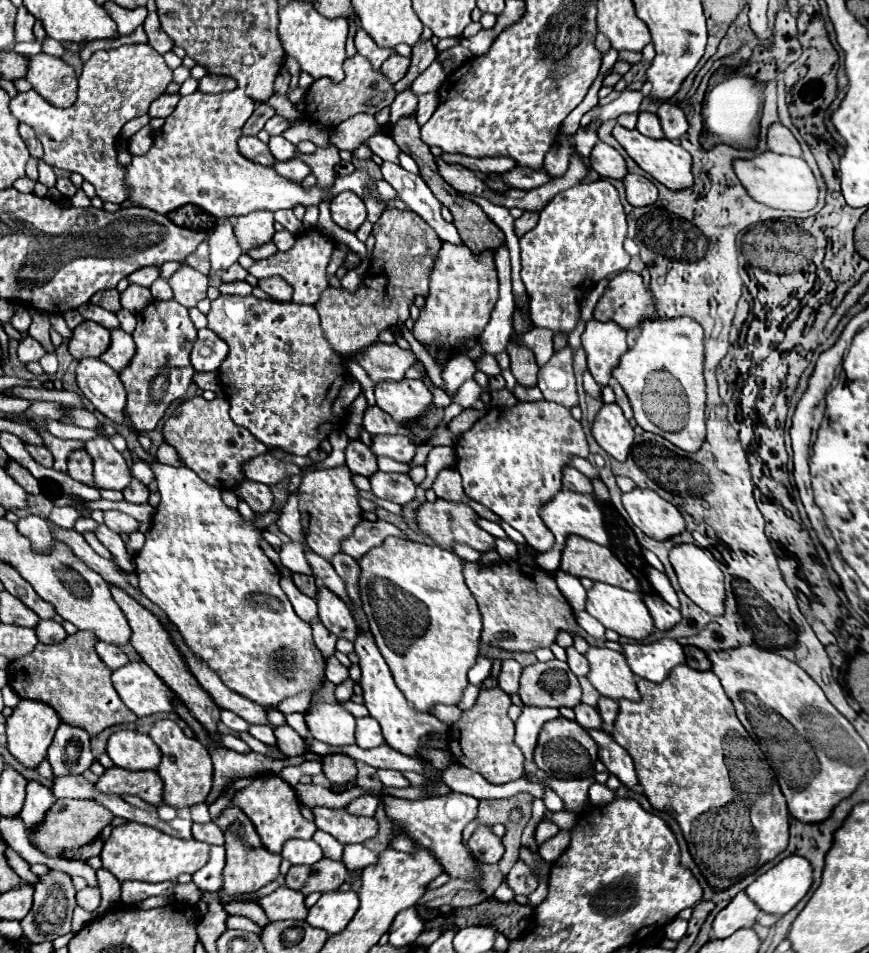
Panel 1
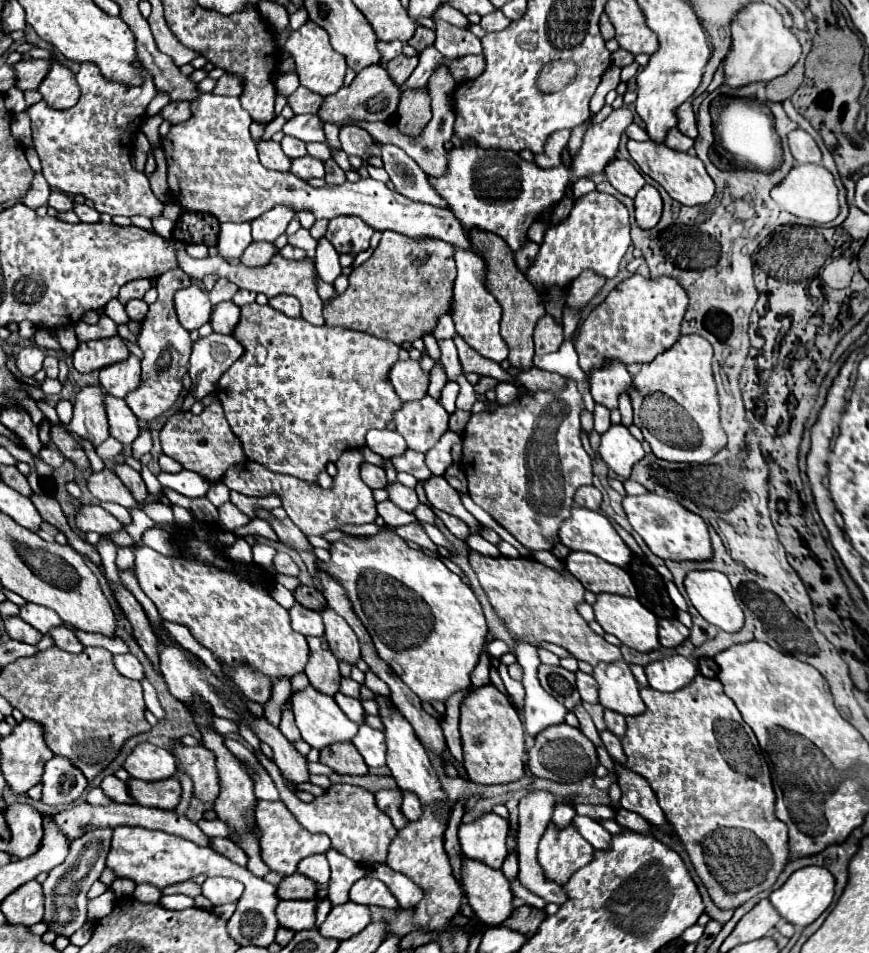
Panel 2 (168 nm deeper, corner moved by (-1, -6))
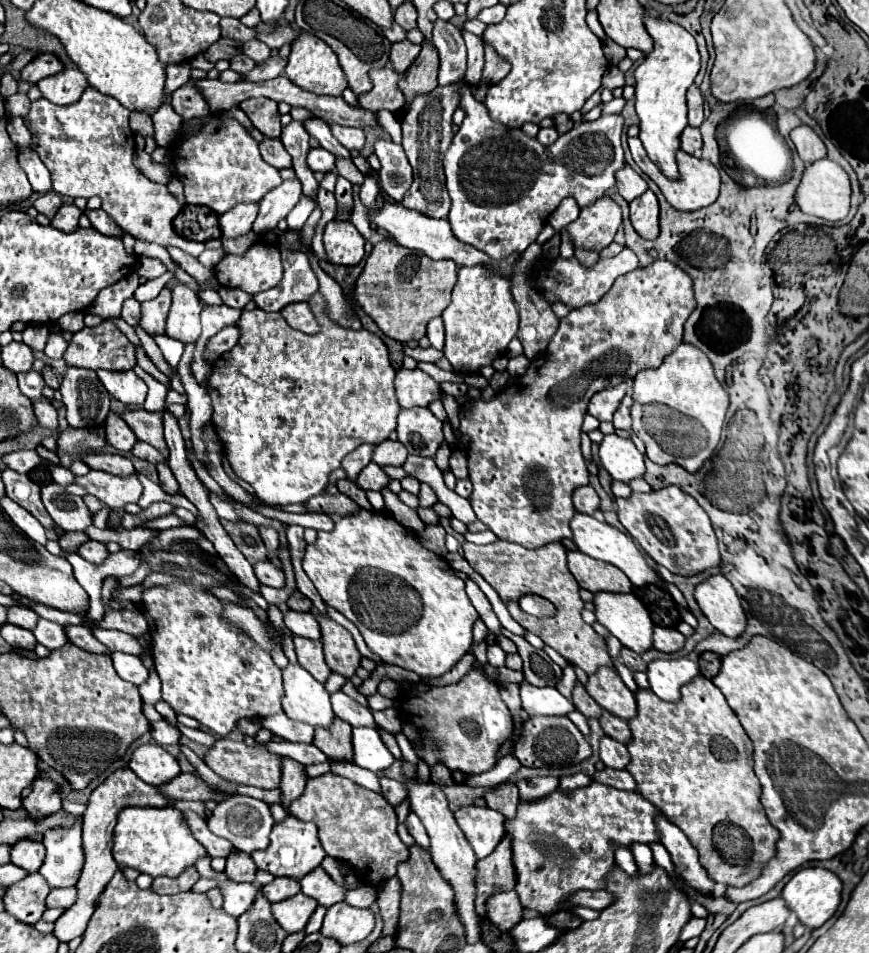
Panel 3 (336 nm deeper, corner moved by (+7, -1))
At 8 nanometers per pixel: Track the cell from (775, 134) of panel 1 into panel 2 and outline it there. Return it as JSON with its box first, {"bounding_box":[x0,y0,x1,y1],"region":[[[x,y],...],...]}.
{"bounding_box":[787,129,821,163],"region":[[[795,129],[787,135],[787,145],[797,163],[821,163],[821,151],[817,143],[801,129]]]}

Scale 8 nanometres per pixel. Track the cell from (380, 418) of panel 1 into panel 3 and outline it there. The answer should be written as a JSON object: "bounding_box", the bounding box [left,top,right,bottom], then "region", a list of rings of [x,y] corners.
{"bounding_box":[373,440,409,466],"region":[[[385,440],[375,446],[373,462],[379,466],[403,466],[407,456],[409,456],[409,452],[405,450],[405,446],[401,446],[399,442]]]}

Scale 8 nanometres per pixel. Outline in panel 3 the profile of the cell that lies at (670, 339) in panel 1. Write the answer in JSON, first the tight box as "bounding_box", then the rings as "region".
{"bounding_box":[633,342,729,474],"region":[[[683,342],[665,358],[661,368],[637,374],[633,400],[633,432],[645,442],[651,462],[659,466],[675,462],[693,474],[713,456],[729,408],[729,394],[715,378],[713,364],[701,350]]]}

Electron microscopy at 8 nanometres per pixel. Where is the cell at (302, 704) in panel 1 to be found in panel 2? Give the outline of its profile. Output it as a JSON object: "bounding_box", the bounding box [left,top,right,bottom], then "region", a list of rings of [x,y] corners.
{"bounding_box":[305,637,341,697],"region":[[[307,637],[307,641],[311,655],[305,667],[305,675],[309,677],[311,685],[317,691],[333,697],[339,691],[339,679],[341,679],[337,659],[331,653],[325,637]]]}

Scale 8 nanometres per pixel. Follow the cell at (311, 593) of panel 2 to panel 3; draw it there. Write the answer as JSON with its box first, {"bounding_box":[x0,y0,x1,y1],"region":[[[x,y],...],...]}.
{"bounding_box":[287,590,311,612],"region":[[[295,590],[287,600],[287,608],[289,610],[299,610],[299,612],[311,612],[311,602],[299,590]]]}

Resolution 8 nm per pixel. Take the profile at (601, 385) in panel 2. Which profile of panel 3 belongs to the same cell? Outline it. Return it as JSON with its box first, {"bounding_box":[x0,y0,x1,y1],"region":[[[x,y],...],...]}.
{"bounding_box":[589,384,627,422],"region":[[[621,384],[613,390],[603,390],[603,392],[597,392],[591,402],[589,402],[589,414],[595,416],[599,422],[611,422],[613,420],[613,414],[615,410],[619,408],[623,396],[627,392],[627,386]]]}

